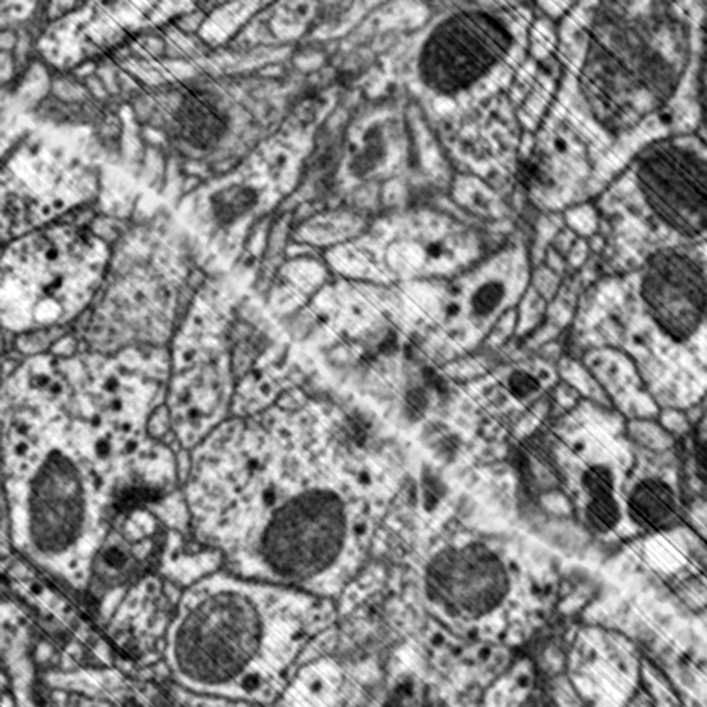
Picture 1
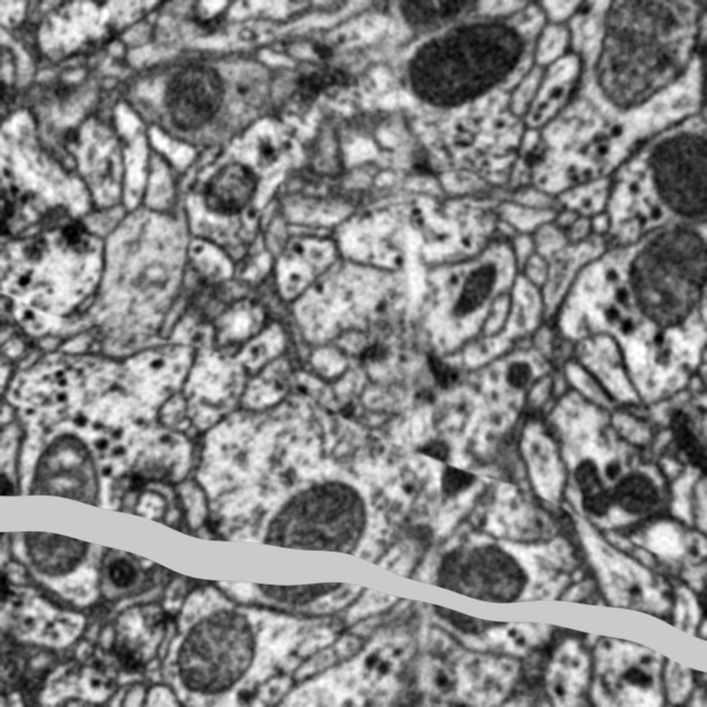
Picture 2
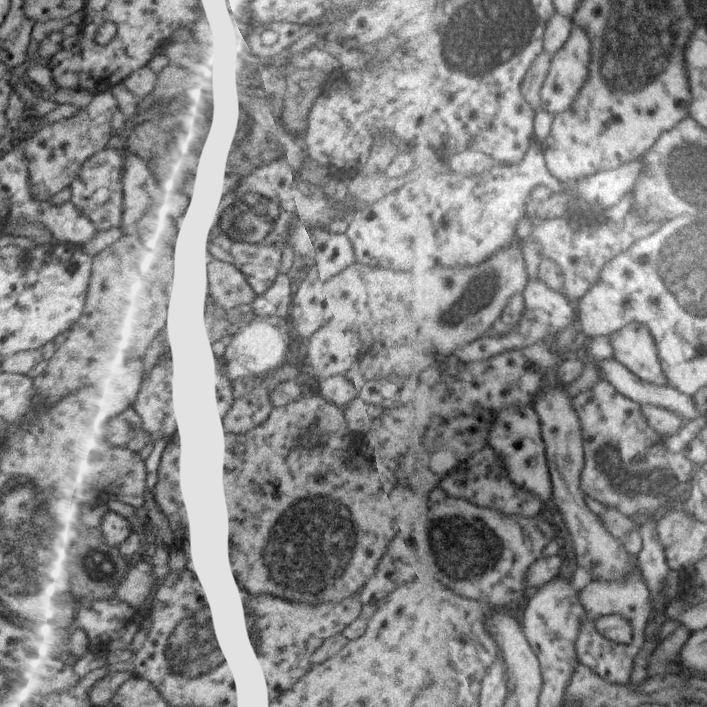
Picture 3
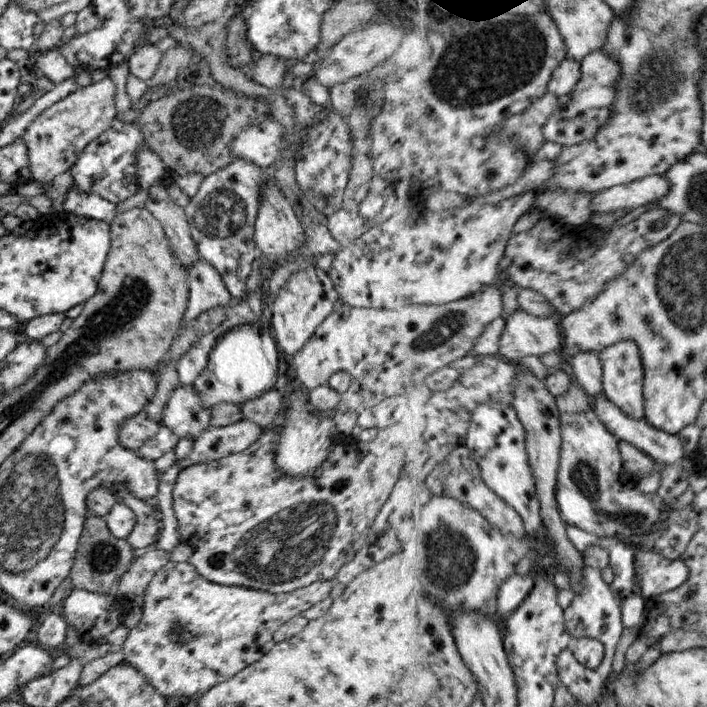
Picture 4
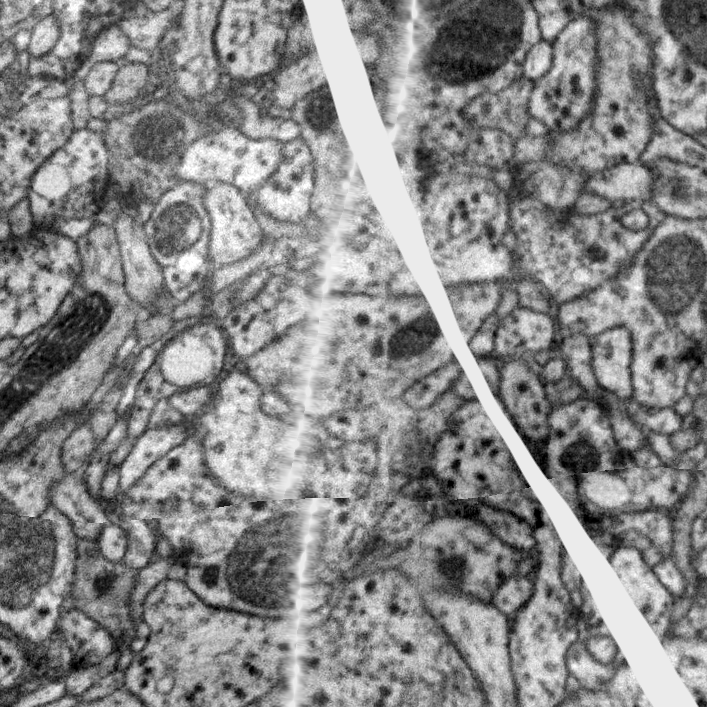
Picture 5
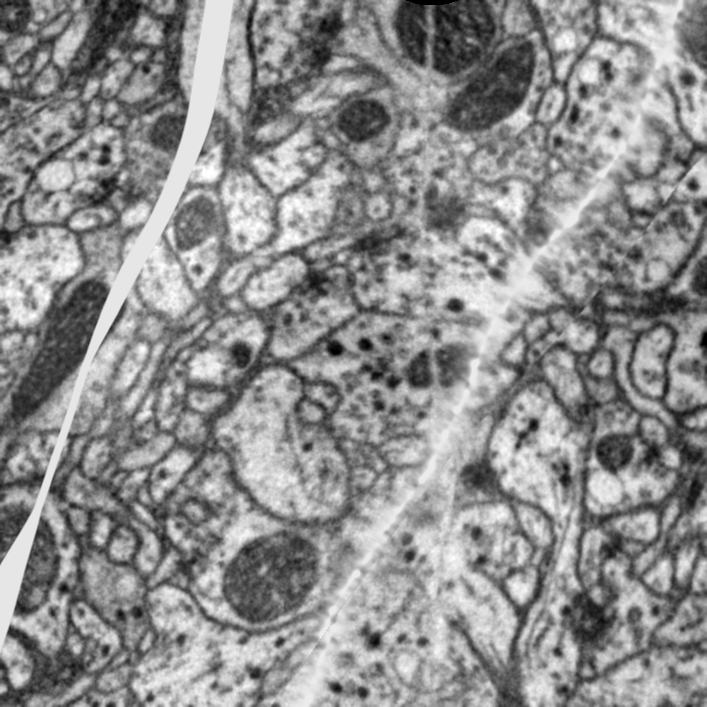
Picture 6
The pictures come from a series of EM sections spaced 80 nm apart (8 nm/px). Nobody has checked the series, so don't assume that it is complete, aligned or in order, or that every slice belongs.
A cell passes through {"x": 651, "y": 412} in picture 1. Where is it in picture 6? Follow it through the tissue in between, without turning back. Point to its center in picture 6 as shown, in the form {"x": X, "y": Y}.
{"x": 652, "y": 350}

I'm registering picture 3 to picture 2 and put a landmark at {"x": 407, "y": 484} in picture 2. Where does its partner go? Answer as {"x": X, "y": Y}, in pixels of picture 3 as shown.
{"x": 385, "y": 453}

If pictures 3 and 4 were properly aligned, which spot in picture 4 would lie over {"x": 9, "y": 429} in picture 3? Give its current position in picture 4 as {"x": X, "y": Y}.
{"x": 34, "y": 396}

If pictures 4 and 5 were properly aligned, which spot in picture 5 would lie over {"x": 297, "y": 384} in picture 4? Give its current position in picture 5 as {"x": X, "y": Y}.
{"x": 247, "y": 381}

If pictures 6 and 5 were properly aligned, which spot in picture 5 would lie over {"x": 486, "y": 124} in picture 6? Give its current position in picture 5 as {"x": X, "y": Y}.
{"x": 471, "y": 74}

